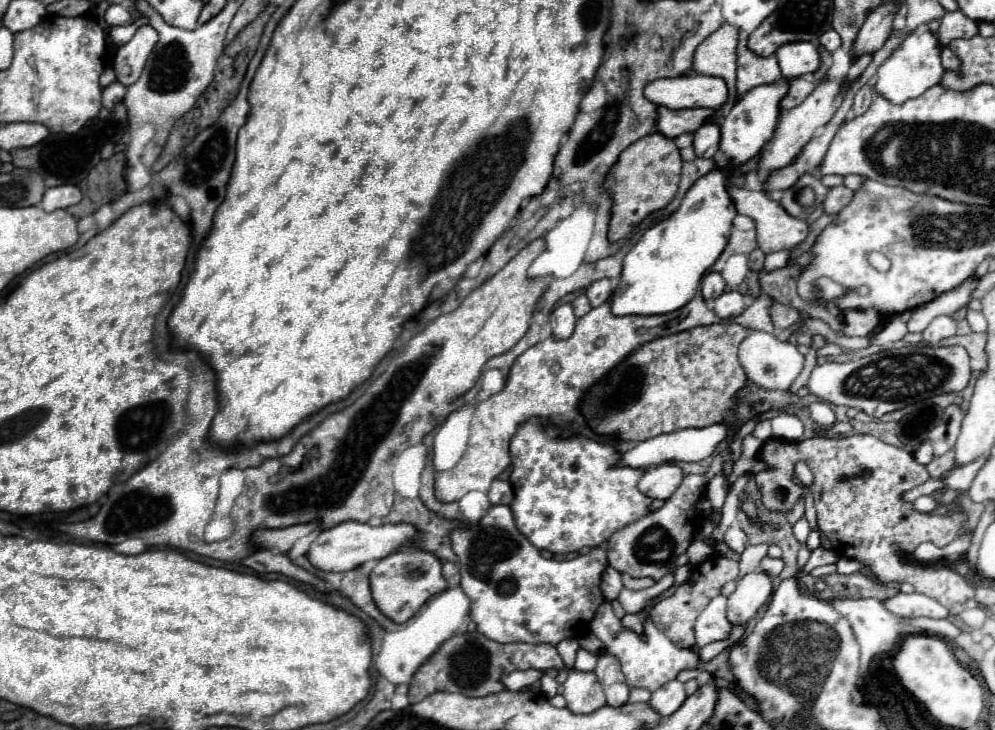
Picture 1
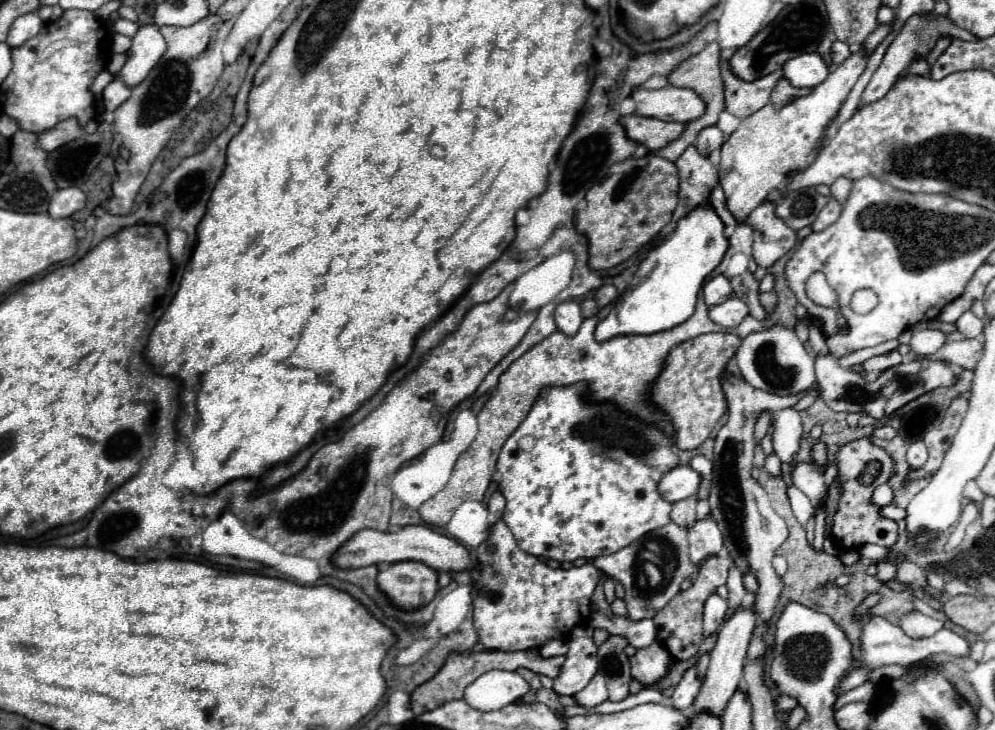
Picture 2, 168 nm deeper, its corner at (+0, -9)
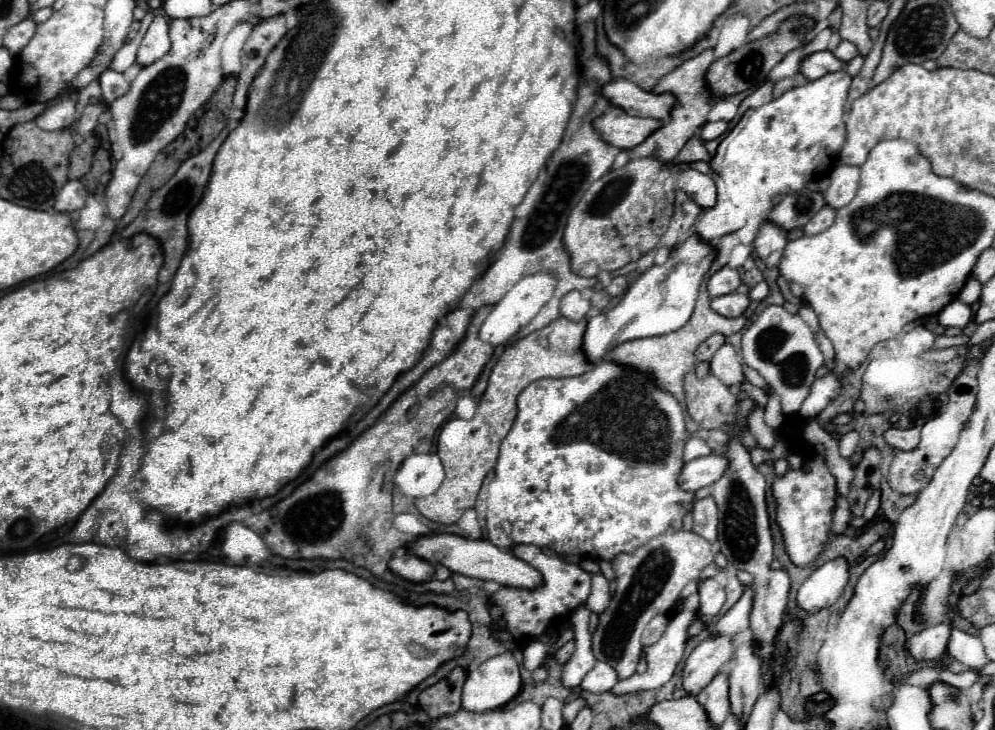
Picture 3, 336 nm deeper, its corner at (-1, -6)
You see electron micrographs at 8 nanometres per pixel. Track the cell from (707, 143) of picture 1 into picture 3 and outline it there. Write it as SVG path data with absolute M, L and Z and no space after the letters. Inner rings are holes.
M714 121L714 123L706 123L706 125L700 129L700 139L702 139L702 141L716 139L716 137L720 137L720 135L722 135L726 129L728 129L728 123L726 123L726 121Z

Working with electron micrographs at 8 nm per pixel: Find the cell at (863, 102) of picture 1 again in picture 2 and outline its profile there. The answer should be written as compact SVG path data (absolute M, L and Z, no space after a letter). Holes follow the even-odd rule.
M933 14L909 18L909 20L905 22L903 30L901 30L901 32L897 34L897 38L893 40L893 44L887 48L881 66L879 66L877 72L873 74L871 82L867 84L867 88L865 88L865 92L863 92L863 98L861 98L863 104L871 104L871 102L883 98L883 96L889 92L889 88L893 86L893 82L897 80L897 76L911 64L911 60L913 60L915 56L927 56L927 54L933 50L933 46L935 46L935 42L937 42L939 36L953 36L953 38L959 38L959 40L977 40L977 36L973 36L971 32L965 32L963 28L955 26L949 18L935 18Z

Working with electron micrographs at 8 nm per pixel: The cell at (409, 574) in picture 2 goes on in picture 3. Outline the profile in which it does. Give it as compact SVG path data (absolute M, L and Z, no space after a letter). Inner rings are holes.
M414 553L394 555L388 561L388 567L408 581L428 581L434 577L434 565Z

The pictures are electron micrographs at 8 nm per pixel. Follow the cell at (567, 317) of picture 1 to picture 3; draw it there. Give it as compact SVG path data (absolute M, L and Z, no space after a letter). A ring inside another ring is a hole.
M570 291L560 303L560 313L570 321L580 321L582 317L586 317L588 311L590 311L590 301L580 291Z

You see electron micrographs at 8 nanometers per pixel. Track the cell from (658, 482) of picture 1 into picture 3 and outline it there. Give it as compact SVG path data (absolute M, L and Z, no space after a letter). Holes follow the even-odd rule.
M718 453L692 459L682 469L680 487L686 491L698 491L700 487L712 485L714 481L718 481L718 477L722 477L722 473L726 473L726 465L730 465L730 461L726 461L726 457Z

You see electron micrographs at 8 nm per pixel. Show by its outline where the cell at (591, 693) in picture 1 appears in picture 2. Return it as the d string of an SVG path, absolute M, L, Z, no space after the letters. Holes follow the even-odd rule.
M597 674L581 692L573 694L573 698L577 700L579 706L585 706L585 708L595 708L595 706L603 704L607 700L605 678L601 674Z

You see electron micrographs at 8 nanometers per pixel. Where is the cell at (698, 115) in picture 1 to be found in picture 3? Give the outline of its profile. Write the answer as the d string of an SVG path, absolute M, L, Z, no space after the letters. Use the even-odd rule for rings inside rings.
M610 107L606 113L592 121L592 127L608 145L628 151L640 145L658 127L662 127L662 121L650 117L632 117L618 107Z

